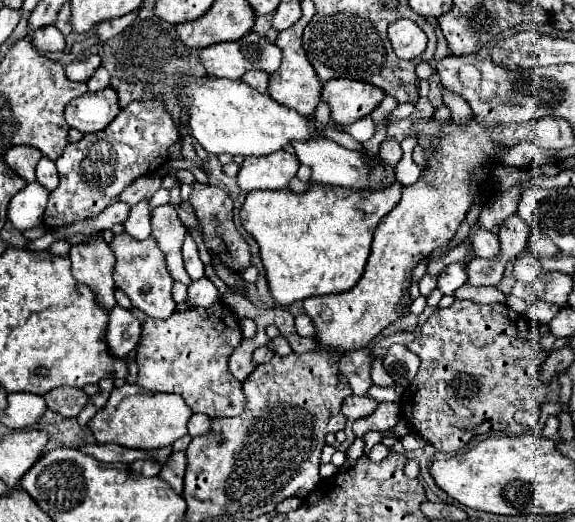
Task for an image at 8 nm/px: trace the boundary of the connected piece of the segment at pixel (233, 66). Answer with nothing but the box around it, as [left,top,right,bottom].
[199,33,281,79]

